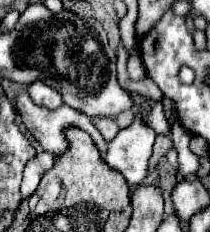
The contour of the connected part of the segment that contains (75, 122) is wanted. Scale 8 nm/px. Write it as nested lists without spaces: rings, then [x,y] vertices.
[[[26,91],[16,95],[16,109],[24,121],[24,127],[40,141],[44,151],[48,151],[52,155],[62,155],[68,149],[68,143],[64,137],[64,127],[68,127],[68,125],[80,127],[86,133],[90,133],[90,137],[94,139],[100,153],[106,153],[108,143],[104,141],[104,137],[100,135],[100,131],[96,129],[92,119],[82,115],[80,111],[74,111],[74,109],[70,111],[70,107],[66,107],[66,105],[58,107],[56,111],[38,107]]]

